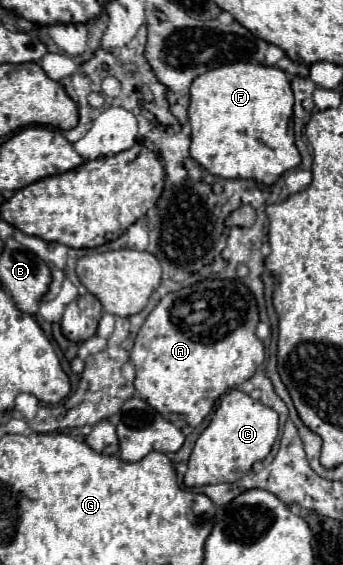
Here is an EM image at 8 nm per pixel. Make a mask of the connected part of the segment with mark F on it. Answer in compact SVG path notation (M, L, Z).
M231 63L199 75L191 85L189 103L191 157L211 175L223 179L253 179L273 185L285 171L299 167L301 155L293 141L293 91L287 75L261 63Z

